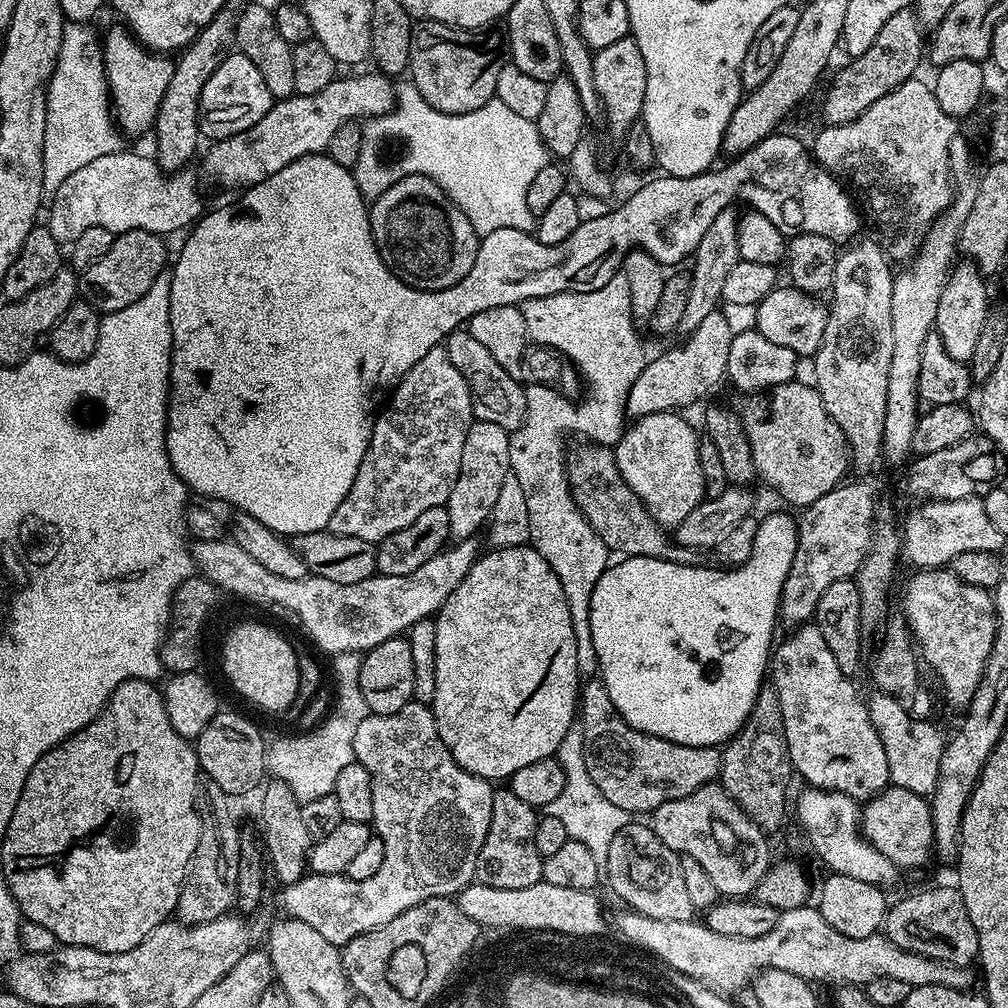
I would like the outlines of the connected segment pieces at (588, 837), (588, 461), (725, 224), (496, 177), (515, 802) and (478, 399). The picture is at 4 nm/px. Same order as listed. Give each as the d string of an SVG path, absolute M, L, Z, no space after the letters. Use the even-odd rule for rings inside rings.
M573 726L566 730L566 738L562 738L555 758L560 761L562 770L565 771L565 789L554 802L550 802L546 808L547 815L558 818L566 825L569 840L582 842L582 846L590 849L590 854L594 854L599 864L607 865L610 842L614 842L614 834L618 834L618 830L629 824L630 814L614 806L614 802L610 802L610 798L606 798L606 794L602 794L602 790L594 786L594 778L590 778L590 770L586 770L583 728Z
M580 442L576 449L569 451L566 456L568 465L568 484L572 490L573 500L579 506L582 514L588 519L590 526L597 532L598 538L608 547L609 553L619 554L621 557L645 556L646 558L658 558L669 560L675 564L694 564L698 560L698 552L695 548L684 548L670 538L663 524L659 524L650 513L648 507L630 490L626 478L616 465L616 454L611 447L591 442Z
M735 207L722 210L718 218L714 218L713 224L706 229L702 242L698 242L694 253L696 265L690 271L688 282L688 297L686 298L686 311L682 314L682 322L679 331L687 334L693 332L709 314L717 311L718 305L723 301L722 286L726 286L726 278L730 270L740 261L738 250L738 212Z
M404 82L404 85L396 88L396 102L391 112L363 121L362 150L358 153L354 175L360 193L365 198L375 198L390 190L394 182L422 174L440 184L440 189L464 211L474 230L483 237L503 228L523 232L535 229L537 217L533 216L530 206L526 206L526 190L530 190L530 182L534 182L538 170L542 170L542 166L549 162L549 150L542 142L535 123L520 120L518 114L502 106L500 100L493 98L486 106L466 114L446 114L442 110L434 110L434 106L430 106L430 102L418 94L411 82ZM388 140L401 140L404 143L404 153L397 160L388 160L384 153L388 148Z
M500 786L493 791L490 830L486 834L486 842L482 842L482 850L478 850L476 863L476 880L479 883L498 890L523 890L543 881L544 861L534 842L537 819L537 809L522 802L508 786Z
M457 330L452 332L446 341L446 347L450 354L450 362L466 378L466 382L472 391L472 414L476 420L485 420L494 422L497 426L502 426L511 434L516 429L524 425L524 417L528 415L526 406L526 394L524 393L525 385L519 384L521 381L515 376L511 376L498 362L494 362L494 354L478 342L466 330Z

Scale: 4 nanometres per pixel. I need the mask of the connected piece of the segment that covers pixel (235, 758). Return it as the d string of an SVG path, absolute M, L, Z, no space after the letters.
M217 711L206 730L195 737L194 747L201 773L214 778L214 782L222 786L229 798L236 798L251 788L261 787L260 779L266 776L266 740L264 744L259 726L254 721L247 720L242 713Z

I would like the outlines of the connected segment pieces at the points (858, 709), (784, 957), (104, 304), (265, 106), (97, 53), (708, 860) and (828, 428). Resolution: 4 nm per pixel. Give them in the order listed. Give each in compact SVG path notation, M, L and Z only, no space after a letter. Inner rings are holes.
M814 622L799 625L795 629L793 636L788 636L784 644L777 643L774 648L774 655L770 660L770 684L778 690L778 702L782 706L782 722L784 723L784 741L788 747L788 757L792 763L795 775L801 776L805 785L814 788L825 788L828 792L841 792L857 802L867 802L872 797L883 792L889 787L888 767L886 766L886 750L882 750L882 742L878 738L878 730L874 730L872 719L868 713L868 705L865 697L860 697L860 692L855 688L853 677L844 676L842 670L838 670L838 662L834 659L834 653L826 647L826 641L822 639L822 630Z
M816 906L791 908L780 912L778 922L774 922L774 930L762 936L764 940L760 940L760 964L766 964L774 970L798 974L798 978L815 982L817 985L828 983L832 984L831 986L863 986L874 982L874 978L898 978L901 982L911 984L913 988L931 984L961 990L973 987L971 967L956 968L953 964L943 964L907 952L894 946L894 942L890 942L883 934L870 938L846 938L846 934L838 934L838 930L834 930L834 926L830 926L830 922L822 918L820 909Z
M132 230L119 233L110 250L81 273L80 286L88 292L92 306L107 314L125 309L142 298L167 267L168 254L164 242L163 237L152 231Z
M233 51L220 63L218 70L210 74L206 86L202 86L200 131L209 141L224 140L242 130L250 130L250 126L257 124L270 111L273 103L258 66L254 66L254 62L250 62L250 58L246 58L240 51Z
M68 22L64 26L64 37L60 53L52 76L48 80L46 98L46 134L44 135L44 149L42 150L42 178L44 179L45 197L55 196L58 186L74 174L74 170L82 170L86 162L94 162L94 158L102 158L102 154L114 154L121 151L122 133L114 119L110 107L110 93L108 79L104 73L104 53L101 41L96 32L84 22Z
M719 783L702 786L694 790L694 794L686 794L686 798L662 802L662 806L651 813L650 827L662 842L666 842L666 846L670 846L670 850L699 862L702 870L710 874L714 886L718 886L721 897L751 897L770 867L769 837Z
M794 379L768 389L759 397L760 412L743 413L742 416L757 477L761 481L764 479L786 503L793 504L788 506L796 510L803 510L818 502L822 494L830 494L830 490L837 488L849 475L847 472L850 472L850 449L842 430L836 425L834 418L830 418L815 387L811 383L800 383L799 379Z

